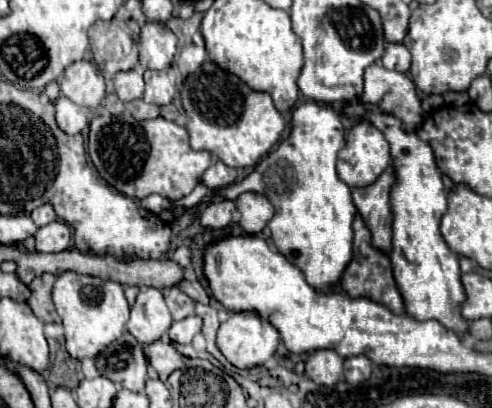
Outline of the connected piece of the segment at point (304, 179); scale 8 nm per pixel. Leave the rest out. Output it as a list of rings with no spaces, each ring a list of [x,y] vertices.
[[[306,101],[294,109],[292,131],[278,149],[270,153],[268,159],[262,159],[240,183],[232,183],[218,191],[226,199],[236,199],[238,193],[244,191],[264,193],[276,209],[276,215],[268,223],[274,245],[316,289],[334,285],[352,257],[352,223],[356,207],[350,199],[348,185],[342,183],[336,173],[336,155],[342,147],[344,127],[340,115],[330,105]]]

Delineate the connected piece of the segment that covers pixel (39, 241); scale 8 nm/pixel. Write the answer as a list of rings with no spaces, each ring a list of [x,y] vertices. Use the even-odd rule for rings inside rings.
[[[52,221],[40,227],[34,235],[38,253],[58,253],[64,251],[70,243],[70,229],[62,221]]]

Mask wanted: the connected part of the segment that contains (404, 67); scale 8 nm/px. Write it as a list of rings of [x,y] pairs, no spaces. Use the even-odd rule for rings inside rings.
[[[388,43],[382,55],[382,65],[386,69],[406,73],[410,69],[410,51],[402,43]]]

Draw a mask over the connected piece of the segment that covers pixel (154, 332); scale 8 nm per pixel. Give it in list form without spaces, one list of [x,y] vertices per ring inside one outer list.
[[[154,287],[140,289],[136,305],[130,311],[126,329],[140,341],[152,343],[158,341],[172,327],[172,315],[164,303],[162,291]]]

